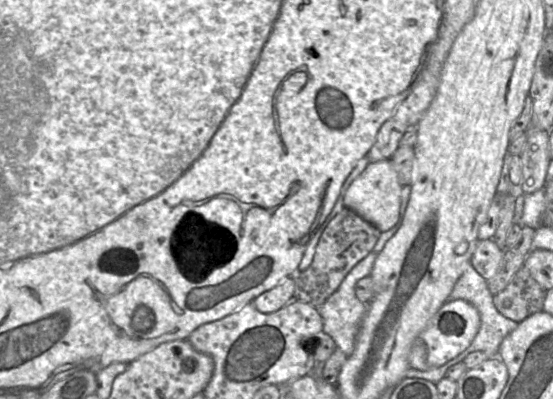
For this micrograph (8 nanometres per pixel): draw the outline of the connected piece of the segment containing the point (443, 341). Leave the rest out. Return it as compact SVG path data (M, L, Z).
M465 300L446 301L414 340L408 362L411 368L426 371L440 367L469 347L480 328L477 309Z

